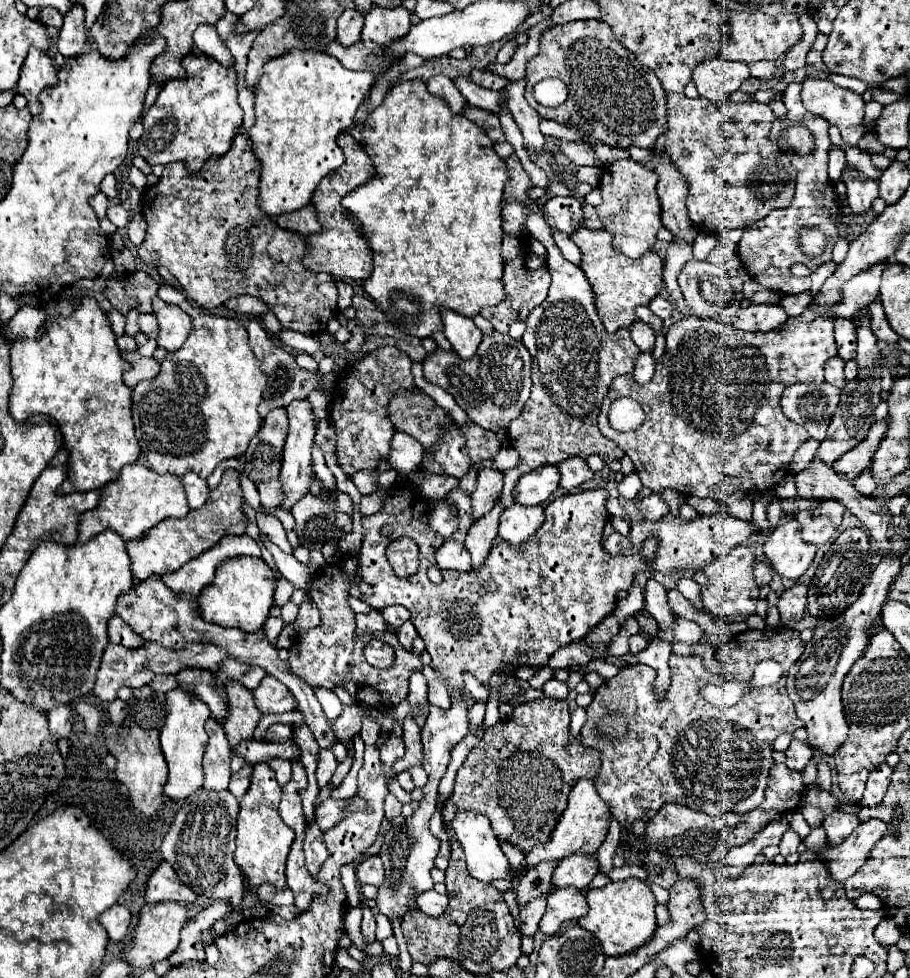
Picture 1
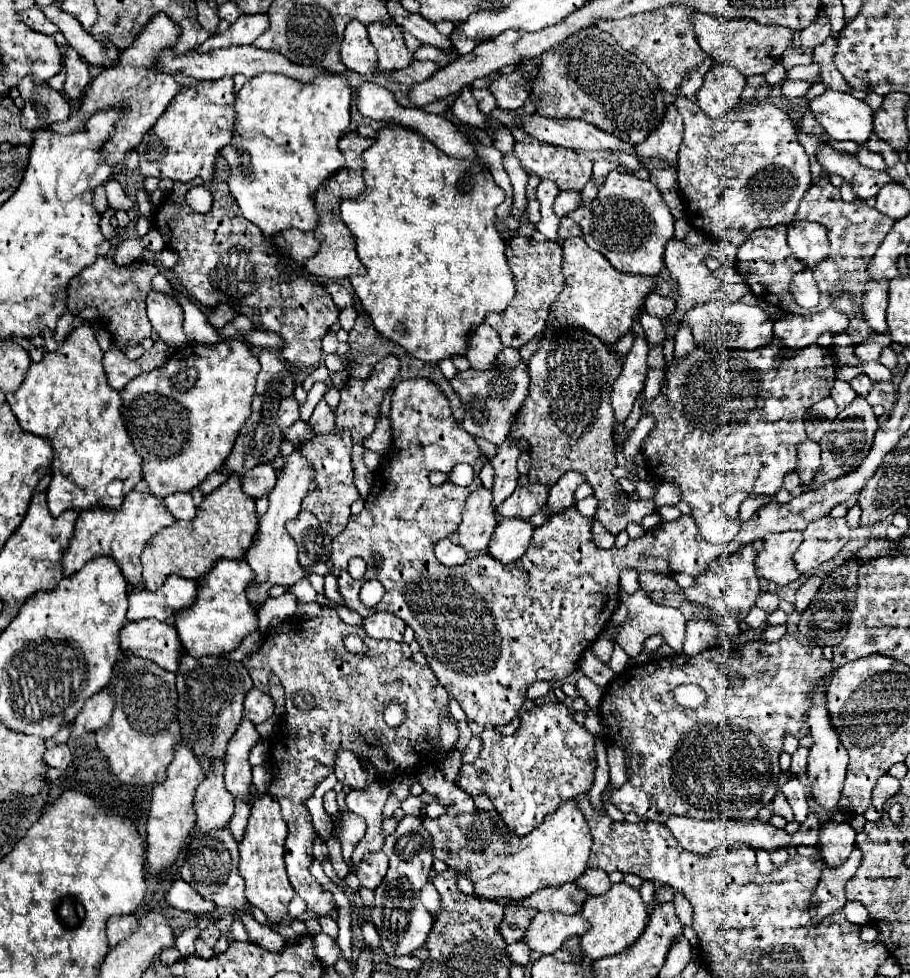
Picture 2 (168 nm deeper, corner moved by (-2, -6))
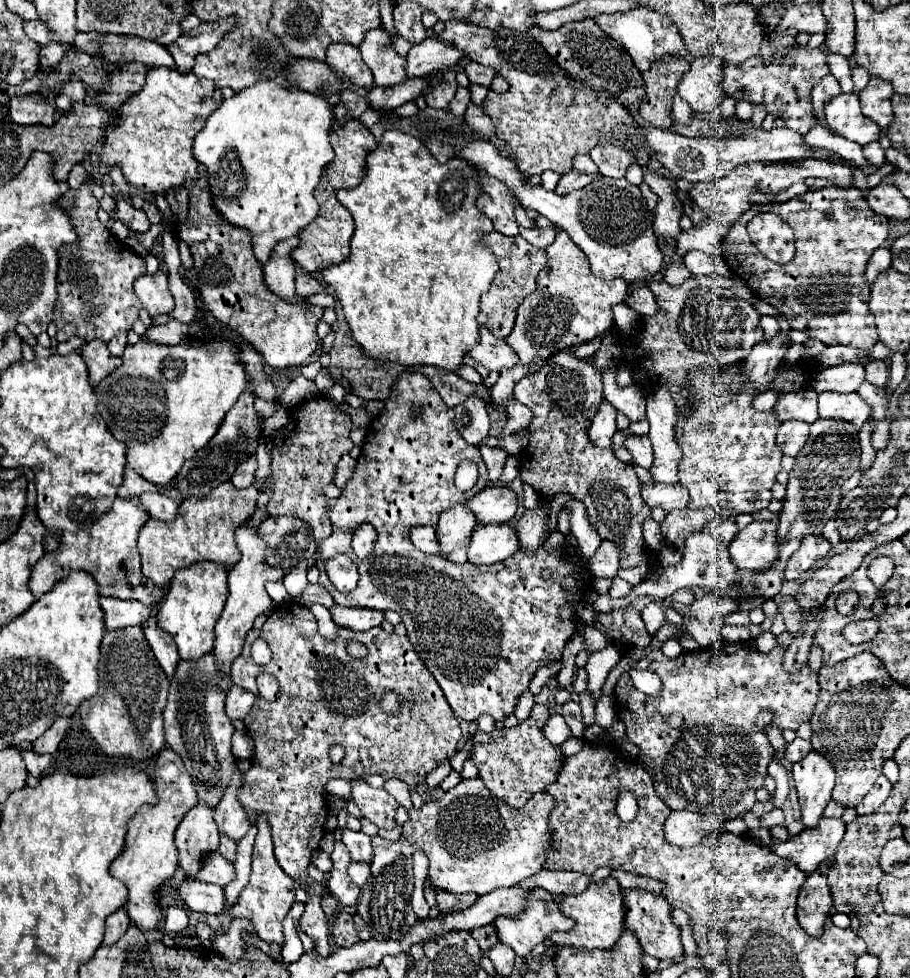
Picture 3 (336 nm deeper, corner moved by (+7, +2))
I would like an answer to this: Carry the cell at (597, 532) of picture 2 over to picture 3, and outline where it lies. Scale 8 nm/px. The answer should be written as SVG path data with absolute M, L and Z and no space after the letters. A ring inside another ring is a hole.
M573 500L573 502L567 504L567 508L571 510L571 534L577 540L579 552L585 558L591 558L597 552L597 548L601 546L603 540L597 534L595 526L589 522L589 516L587 516L587 510L585 510L583 502Z

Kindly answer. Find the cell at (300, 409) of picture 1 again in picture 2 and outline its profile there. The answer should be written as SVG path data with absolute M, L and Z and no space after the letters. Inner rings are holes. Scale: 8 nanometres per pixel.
M296 448L288 458L286 458L286 466L282 472L278 472L278 482L274 486L274 490L270 492L270 508L268 512L260 518L258 522L258 532L256 532L256 540L252 542L252 546L246 552L246 562L254 572L254 580L248 586L248 602L258 610L268 598L270 598L270 588L272 586L292 586L296 584L300 578L304 578L304 570L298 564L298 550L294 540L288 536L284 524L292 518L296 518L296 514L300 512L300 502L306 496L310 484L314 478L314 470L308 464L306 458L300 456L300 450Z

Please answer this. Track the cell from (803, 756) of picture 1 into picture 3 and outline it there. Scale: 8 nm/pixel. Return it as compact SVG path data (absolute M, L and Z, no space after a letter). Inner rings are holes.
M795 738L791 744L785 746L785 758L789 762L797 762L799 758L803 758L803 754L807 754L811 750L811 742L807 740L801 740L801 738Z

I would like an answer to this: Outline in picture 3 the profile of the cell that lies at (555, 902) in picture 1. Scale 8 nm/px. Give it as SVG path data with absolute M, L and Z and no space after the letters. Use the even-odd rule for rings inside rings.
M537 888L537 890L535 890L535 896L533 896L533 900L529 902L529 908L527 908L523 914L519 914L519 916L501 916L501 918L497 918L493 924L497 926L499 940L501 940L503 944L511 946L519 958L525 958L537 944L545 942L545 940L549 938L549 934L553 934L553 932L557 932L557 930L571 930L571 928L575 926L575 922L573 922L571 918L567 918L567 916L559 910L559 906L557 906L557 902L553 900L553 896L551 896L547 890L543 890L543 888Z

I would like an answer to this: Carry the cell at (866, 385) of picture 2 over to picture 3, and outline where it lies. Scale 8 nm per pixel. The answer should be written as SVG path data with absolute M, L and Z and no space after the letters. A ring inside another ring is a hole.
M843 362L837 366L829 366L817 372L815 388L819 392L833 390L833 392L857 392L861 382L865 380L863 364L859 362Z

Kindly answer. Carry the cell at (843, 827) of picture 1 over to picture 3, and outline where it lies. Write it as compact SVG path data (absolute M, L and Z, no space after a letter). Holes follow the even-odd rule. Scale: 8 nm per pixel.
M823 816L815 828L805 828L789 842L773 840L769 848L777 856L795 862L803 872L813 874L821 862L833 858L839 842L843 840L843 834L845 834L843 820L831 820Z

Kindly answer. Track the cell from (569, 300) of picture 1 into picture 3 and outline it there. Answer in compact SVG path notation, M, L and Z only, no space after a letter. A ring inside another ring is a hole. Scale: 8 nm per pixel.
M573 348L559 350L557 354L549 356L547 362L527 378L523 378L515 390L513 396L531 408L533 420L529 424L529 444L519 454L519 476L523 482L531 484L535 492L539 494L557 494L561 490L567 490L573 494L575 500L581 500L587 506L587 514L591 522L595 522L599 536L605 540L617 542L621 550L621 568L629 568L639 564L641 554L645 552L645 542L641 534L641 522L651 516L651 508L643 502L639 494L639 478L633 472L629 464L619 462L611 450L595 448L585 436L585 430L589 430L589 424L593 416L597 414L599 402L603 400L603 382L601 382L601 370L593 362L593 358L577 358Z

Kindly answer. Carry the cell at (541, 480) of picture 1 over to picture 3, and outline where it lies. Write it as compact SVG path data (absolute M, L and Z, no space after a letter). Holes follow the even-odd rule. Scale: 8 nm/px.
M487 486L467 502L481 524L509 522L517 512L517 504L517 494L507 486Z

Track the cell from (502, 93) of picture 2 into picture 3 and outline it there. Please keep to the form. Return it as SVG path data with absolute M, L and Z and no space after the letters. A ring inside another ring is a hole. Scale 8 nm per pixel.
M469 62L469 64L465 64L465 74L469 76L469 80L473 84L491 88L491 80L493 80L493 68L491 66L483 66L483 64L477 64L477 62Z

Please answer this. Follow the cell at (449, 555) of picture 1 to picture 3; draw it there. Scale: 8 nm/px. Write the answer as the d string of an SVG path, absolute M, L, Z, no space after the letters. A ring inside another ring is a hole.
M415 526L415 530L411 530L411 540L413 544L427 554L439 554L439 538L433 526Z

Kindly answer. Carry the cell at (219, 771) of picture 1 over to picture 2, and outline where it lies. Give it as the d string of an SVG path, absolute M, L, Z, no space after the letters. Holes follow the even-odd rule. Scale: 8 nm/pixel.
M214 762L214 772L210 772L196 788L194 810L196 834L200 836L228 826L234 814L234 800L224 788L224 766L220 762Z

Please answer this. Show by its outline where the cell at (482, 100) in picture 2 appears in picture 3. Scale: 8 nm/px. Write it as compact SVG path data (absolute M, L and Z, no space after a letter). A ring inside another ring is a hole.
M457 88L457 94L455 94L449 110L451 110L453 114L459 114L459 116L461 116L461 114L465 114L469 102L471 102L471 90L469 90L469 88Z

